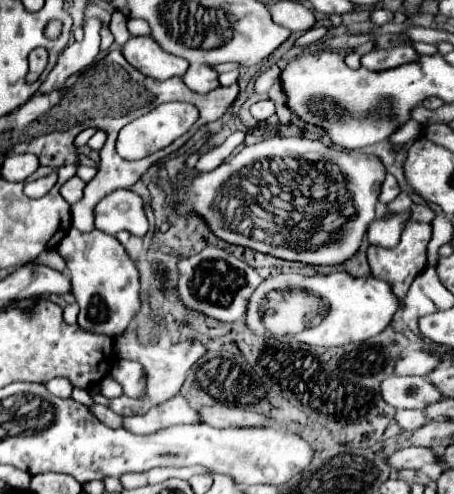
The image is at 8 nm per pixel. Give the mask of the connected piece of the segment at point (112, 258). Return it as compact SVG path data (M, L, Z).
M70 228L56 250L66 260L72 294L80 306L78 326L110 338L122 336L128 324L140 312L140 278L124 246L116 240L116 236L110 236L102 230L82 234L80 230Z

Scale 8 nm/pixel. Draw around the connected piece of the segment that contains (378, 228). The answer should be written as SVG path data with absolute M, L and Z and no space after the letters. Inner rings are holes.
M404 212L404 214L382 214L378 216L370 226L368 226L368 240L370 244L380 244L380 246L388 246L392 248L394 244L398 244L402 230L406 228L406 224L412 220L412 212Z

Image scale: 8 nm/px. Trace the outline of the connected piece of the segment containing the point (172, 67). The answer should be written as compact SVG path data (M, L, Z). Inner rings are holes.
M152 36L130 38L122 46L122 54L134 68L138 68L144 76L150 76L154 80L182 76L190 66L188 60L164 52Z

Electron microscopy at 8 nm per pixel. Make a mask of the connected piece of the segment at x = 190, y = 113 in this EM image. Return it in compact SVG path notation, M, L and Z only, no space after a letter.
M170 102L170 104L160 104L158 108L154 108L150 114L140 116L138 120L132 120L130 124L126 124L120 130L118 142L116 142L116 150L122 158L126 160L140 160L148 154L152 154L158 148L168 146L170 142L174 142L178 136L182 136L194 122L198 120L198 108L194 108L192 104L184 104L184 102Z

